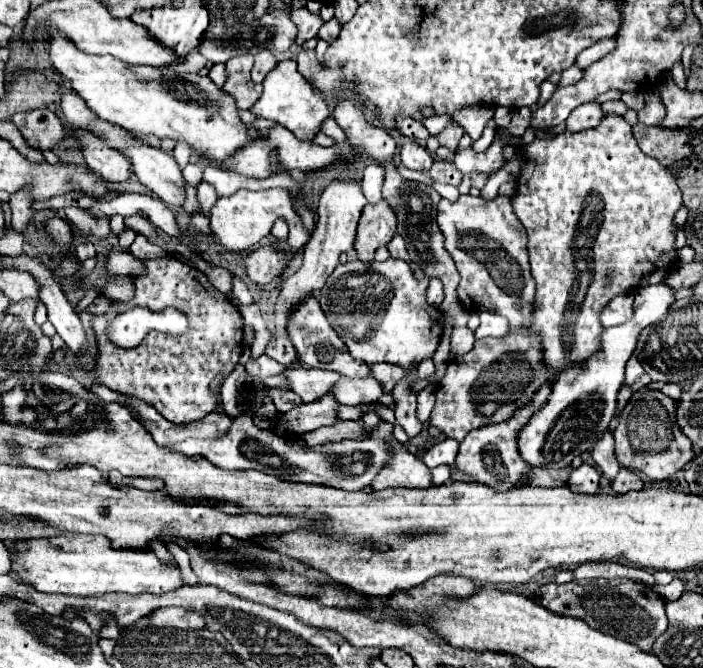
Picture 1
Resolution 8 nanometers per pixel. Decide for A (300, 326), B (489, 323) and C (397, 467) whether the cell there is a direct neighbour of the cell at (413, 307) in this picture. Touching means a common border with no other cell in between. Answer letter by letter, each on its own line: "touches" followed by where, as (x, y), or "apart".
A: touches (337, 333)
B: apart
C: apart

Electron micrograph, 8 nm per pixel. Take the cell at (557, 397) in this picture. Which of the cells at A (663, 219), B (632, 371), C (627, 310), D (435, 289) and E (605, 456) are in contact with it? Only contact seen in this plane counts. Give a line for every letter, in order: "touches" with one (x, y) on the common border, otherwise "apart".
A: touches (550, 396)
B: touches (624, 368)
C: touches (629, 319)
D: apart
E: touches (600, 438)

